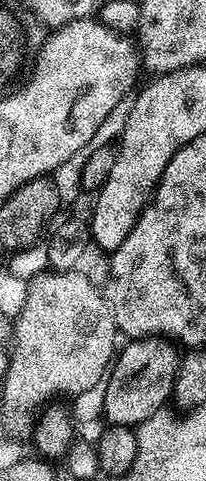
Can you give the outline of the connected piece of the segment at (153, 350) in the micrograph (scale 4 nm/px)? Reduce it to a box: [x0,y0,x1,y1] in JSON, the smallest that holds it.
[104,336,180,426]

